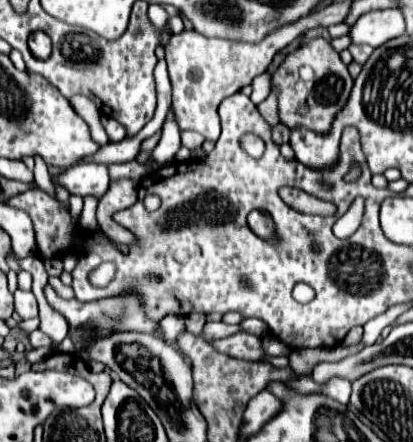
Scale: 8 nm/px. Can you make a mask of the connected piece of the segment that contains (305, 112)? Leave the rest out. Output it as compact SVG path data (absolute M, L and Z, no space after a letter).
M313 39L311 43L295 49L279 65L273 77L273 85L279 87L279 117L287 127L303 125L317 133L327 133L331 129L333 117L341 111L349 99L353 79L347 65L341 61L339 53L325 39Z

